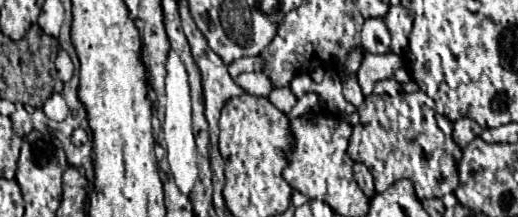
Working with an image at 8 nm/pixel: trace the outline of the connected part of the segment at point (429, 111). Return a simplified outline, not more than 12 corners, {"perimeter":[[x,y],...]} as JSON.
{"perimeter":[[423,91],[371,94],[349,138],[375,190],[459,186],[453,123]]}

